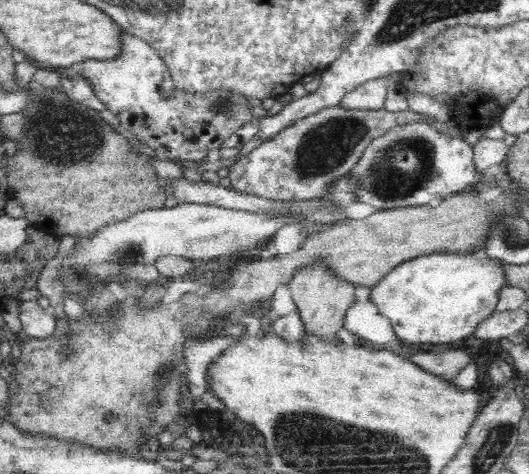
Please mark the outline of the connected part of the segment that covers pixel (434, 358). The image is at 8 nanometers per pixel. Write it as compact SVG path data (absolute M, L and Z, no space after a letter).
M461 349L445 351L445 353L415 353L411 355L411 361L417 363L421 369L454 383L455 378L467 364L471 362L470 355Z

